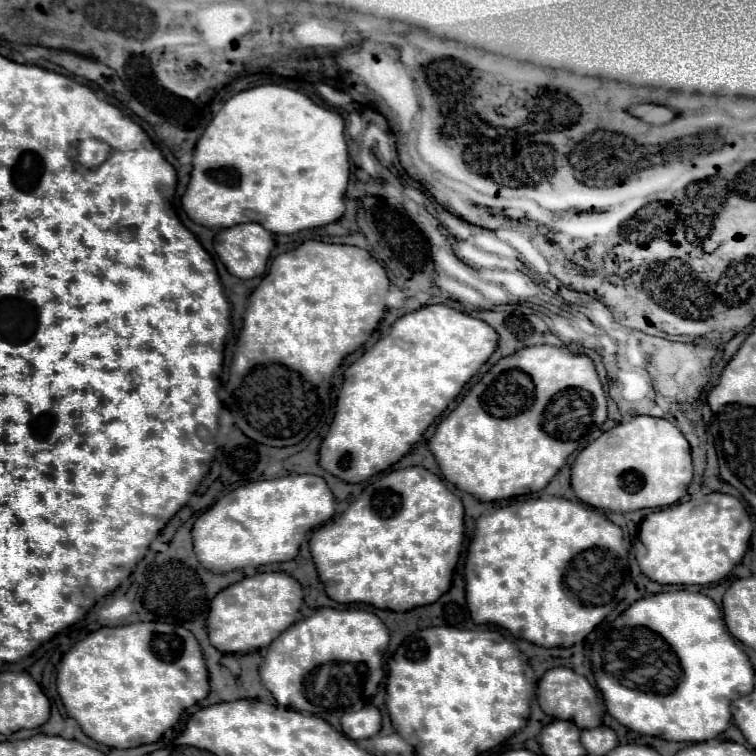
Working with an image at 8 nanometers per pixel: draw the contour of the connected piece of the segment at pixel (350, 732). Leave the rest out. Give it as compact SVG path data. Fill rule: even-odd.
M367 705L367 707L359 709L359 711L343 713L343 717L341 717L341 729L353 741L373 737L381 729L379 709L375 705Z

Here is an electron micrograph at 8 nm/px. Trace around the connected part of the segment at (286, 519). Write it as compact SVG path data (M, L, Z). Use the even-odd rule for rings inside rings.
M287 475L271 481L255 481L223 495L193 523L193 551L201 567L213 573L229 573L243 567L291 561L299 553L305 531L331 519L333 495L327 483L315 475Z

